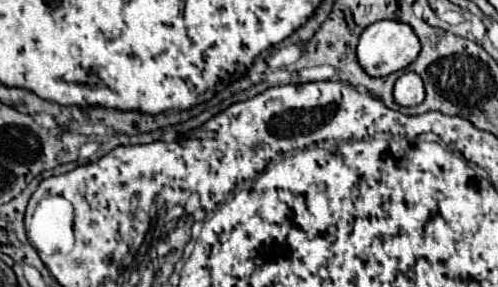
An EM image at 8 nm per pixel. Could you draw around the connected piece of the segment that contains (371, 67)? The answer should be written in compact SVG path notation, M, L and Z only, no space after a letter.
M380 20L380 22L370 24L362 32L358 46L356 46L356 58L368 76L382 78L392 72L404 70L414 60L414 56L418 56L418 48L420 48L418 38L414 36L408 24L398 24L396 20Z

